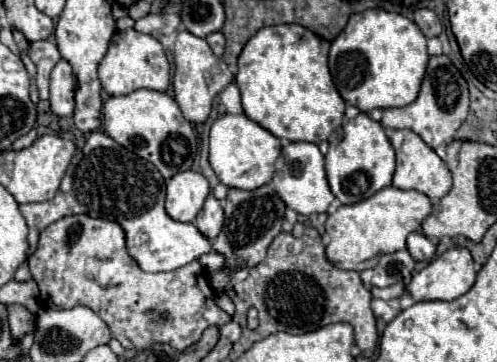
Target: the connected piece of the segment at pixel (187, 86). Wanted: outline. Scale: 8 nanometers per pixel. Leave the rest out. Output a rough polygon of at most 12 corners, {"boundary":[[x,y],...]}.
{"boundary":[[180,31],[174,99],[190,123],[210,117],[234,75],[206,39]]}

